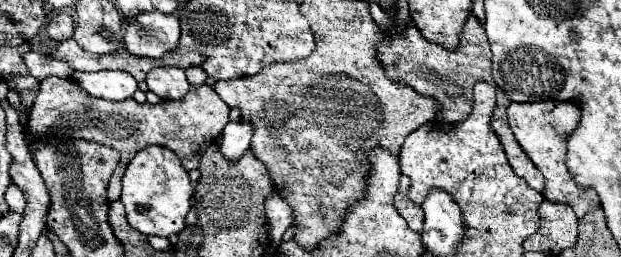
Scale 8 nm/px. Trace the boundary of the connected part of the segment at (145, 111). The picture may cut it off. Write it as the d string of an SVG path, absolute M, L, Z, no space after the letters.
M46 77L40 83L32 109L28 111L26 143L28 149L34 151L38 149L38 143L46 141L46 137L56 137L58 131L62 137L96 141L100 145L108 145L116 149L120 153L120 163L112 173L108 185L108 201L112 203L120 199L120 189L122 189L120 179L124 175L126 165L140 149L152 143L168 147L178 155L186 171L196 169L200 163L200 149L208 149L208 145L216 141L220 129L224 129L224 125L228 123L228 115L230 115L230 107L220 97L216 97L210 85L190 87L190 91L178 101L160 101L158 105L150 105L150 103L136 103L134 99L124 99L124 101L94 99L88 93L84 93L84 89L76 85L72 79Z

